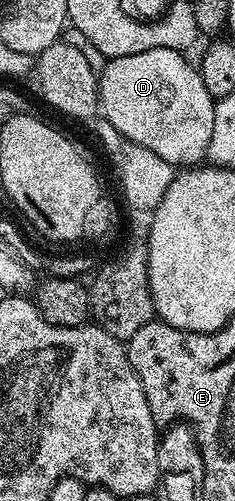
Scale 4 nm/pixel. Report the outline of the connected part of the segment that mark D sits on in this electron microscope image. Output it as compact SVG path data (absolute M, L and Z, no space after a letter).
M144 49L124 57L107 58L98 75L98 101L105 122L111 123L128 141L152 149L156 157L173 163L175 168L189 169L207 158L206 150L212 141L215 99L208 93L197 66L185 59L182 51L172 49Z

